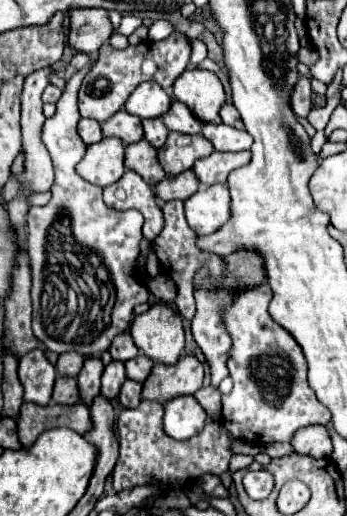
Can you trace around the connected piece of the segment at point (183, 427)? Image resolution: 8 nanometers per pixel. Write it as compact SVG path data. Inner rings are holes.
M194 395L176 397L164 409L164 431L174 439L190 439L206 425L208 415Z

